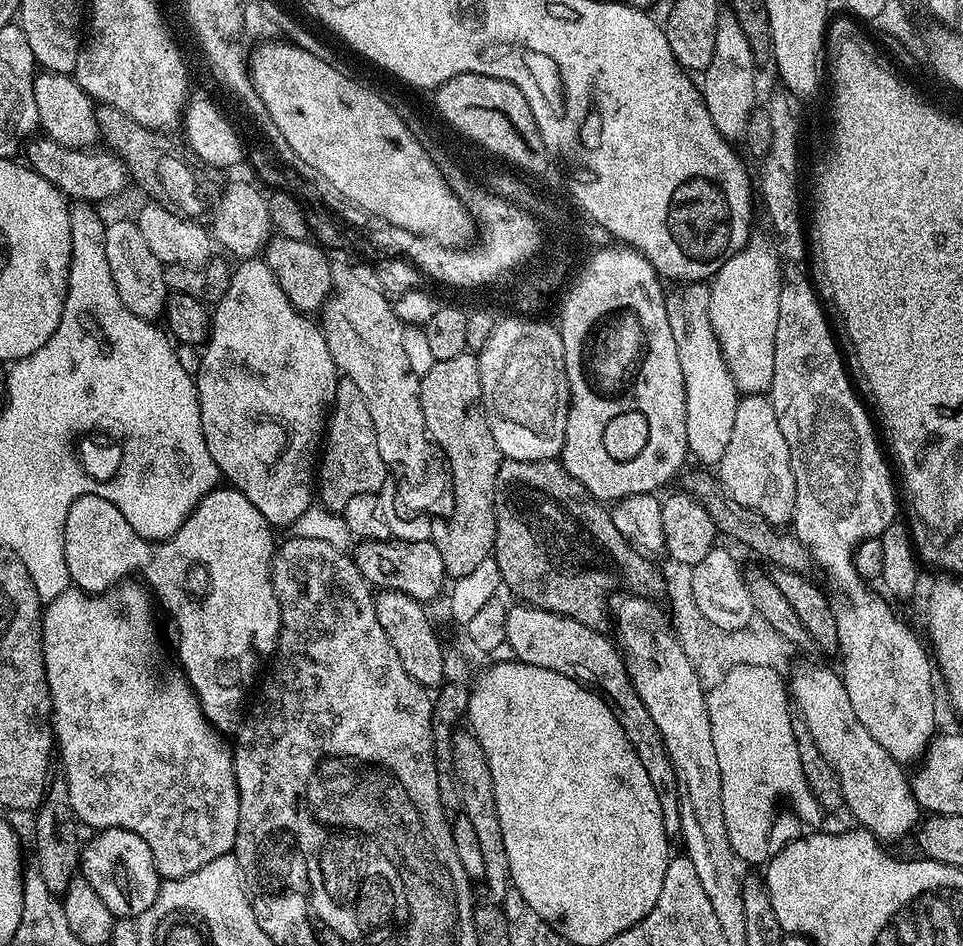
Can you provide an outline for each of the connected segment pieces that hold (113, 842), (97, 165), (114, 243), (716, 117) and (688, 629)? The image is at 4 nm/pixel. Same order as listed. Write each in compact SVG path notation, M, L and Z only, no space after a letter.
M106 828L93 836L96 837L89 844L87 841L83 845L79 871L86 882L94 886L98 898L106 902L116 918L135 918L142 914L142 910L150 910L162 883L160 872L154 866L154 854L150 854L150 846L146 846L136 832L125 828Z
M32 138L27 141L26 163L42 178L49 180L65 197L76 202L97 202L116 196L124 187L129 187L130 177L123 161L111 150L96 152L95 147L67 148L47 138Z
M135 219L116 220L109 223L104 230L106 260L110 262L110 278L114 278L114 286L118 286L118 298L122 298L122 306L130 310L130 314L138 314L146 322L156 322L164 315L164 304L168 300L168 287L164 277L165 265L154 258L146 238L142 238L142 230L138 230Z
M721 11L718 30L714 34L714 58L710 58L710 66L702 73L702 95L714 126L729 142L743 137L750 114L757 107L756 71L758 65L750 50L750 42L746 42L746 34L742 34L742 26L738 26L731 11Z
M665 557L660 566L660 573L664 579L665 597L668 596L670 604L670 616L674 625L674 630L682 646L683 653L690 661L690 666L694 669L694 674L706 690L711 690L714 686L722 682L722 678L730 670L738 667L740 663L746 665L758 665L775 667L780 665L782 658L788 651L788 645L774 626L766 621L762 615L753 613L750 622L742 630L722 630L720 626L707 621L702 616L694 602L693 570L692 565L684 562L677 562Z

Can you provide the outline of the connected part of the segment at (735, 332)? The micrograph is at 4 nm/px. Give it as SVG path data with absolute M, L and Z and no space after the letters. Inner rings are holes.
M753 231L745 242L744 247L739 248L737 252L731 253L728 261L718 269L716 275L710 281L708 293L710 294L710 326L714 326L714 334L720 343L722 354L726 358L726 366L730 370L730 374L736 383L737 393L740 394L764 394L767 393L768 388L772 385L774 378L774 333L778 331L778 294L780 293L780 282L782 279L782 263L776 257L776 248L763 236L762 233Z

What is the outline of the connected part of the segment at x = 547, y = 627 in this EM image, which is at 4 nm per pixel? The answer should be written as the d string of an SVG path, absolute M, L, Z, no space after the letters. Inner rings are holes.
M523 602L513 604L505 622L505 638L513 647L515 659L521 660L523 664L542 666L546 670L572 676L585 688L590 688L603 696L614 718L618 718L622 730L626 730L626 738L630 738L630 746L634 746L638 758L642 758L642 766L646 766L646 774L650 774L650 782L654 782L658 802L662 806L662 822L666 834L670 838L679 837L680 800L676 797L676 775L672 763L666 754L662 738L654 726L654 718L650 718L646 706L642 706L634 690L632 677L624 668L621 653L602 633L603 631L586 626L569 616L534 608L531 604Z

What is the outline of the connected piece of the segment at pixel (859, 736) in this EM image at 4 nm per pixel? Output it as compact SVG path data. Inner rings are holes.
M798 666L795 668L788 682L789 693L799 714L799 717L806 722L807 730L810 731L810 736L814 739L814 744L818 746L819 753L826 759L826 762L830 763L831 768L834 770L836 774L838 774L839 785L842 786L842 794L844 798L844 805L849 812L849 815L863 828L867 829L876 839L887 842L887 840L896 840L904 835L906 835L909 831L909 834L919 825L922 810L917 802L917 800L913 796L912 785L903 765L897 763L896 759L888 753L886 750L879 746L878 742L875 742L874 736L870 734L868 730L864 726L862 726L862 722L858 720L858 716L854 713L854 708L850 703L849 695L846 694L846 688L844 687L843 677L836 671L836 673L826 670L820 666Z

